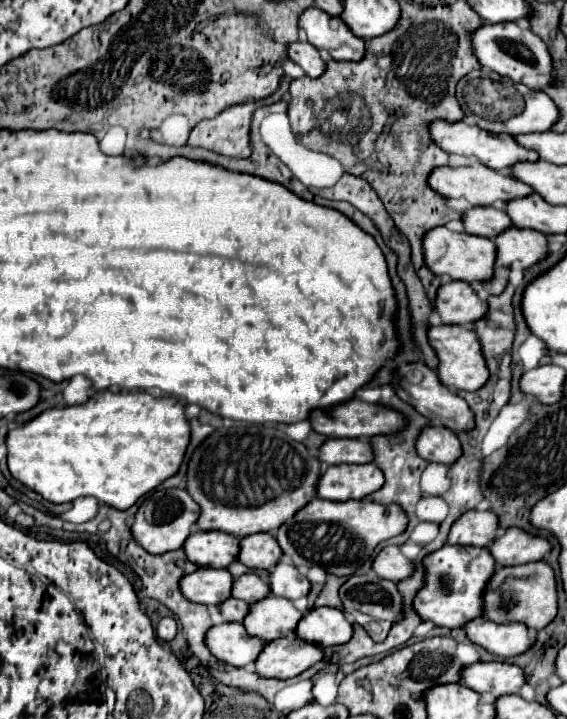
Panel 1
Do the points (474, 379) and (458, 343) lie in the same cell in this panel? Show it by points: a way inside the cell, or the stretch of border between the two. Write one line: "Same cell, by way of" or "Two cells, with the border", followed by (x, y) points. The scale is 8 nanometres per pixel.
Same cell, by way of (479, 371), (469, 354)

